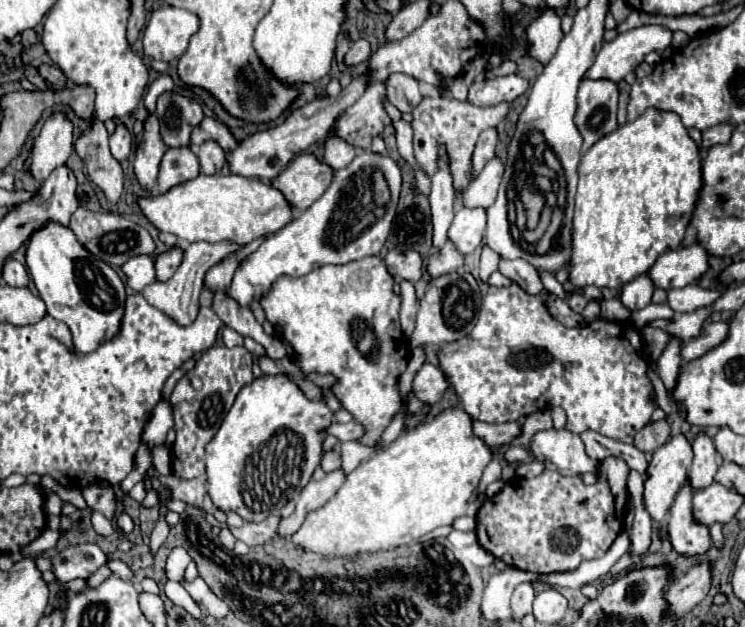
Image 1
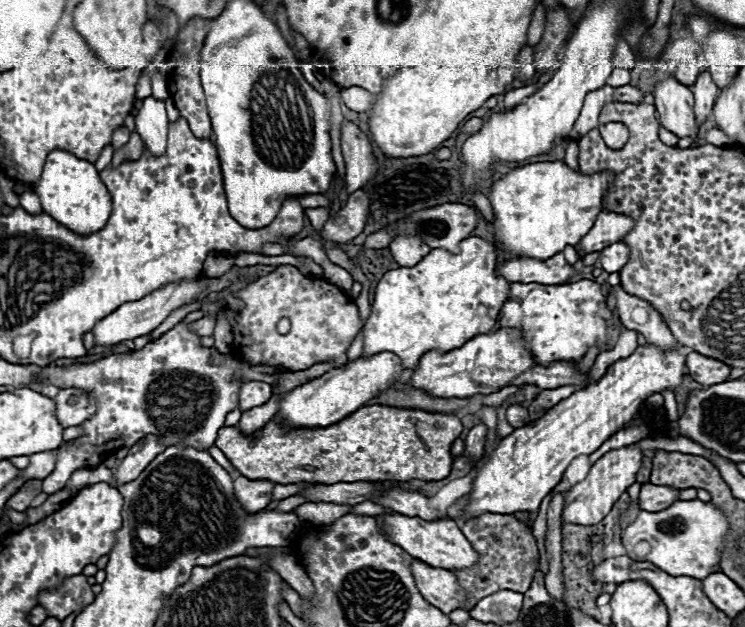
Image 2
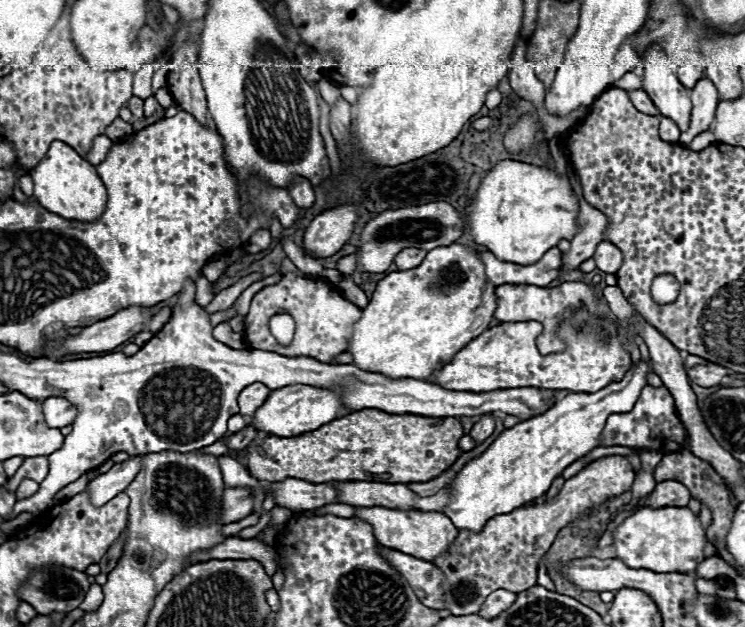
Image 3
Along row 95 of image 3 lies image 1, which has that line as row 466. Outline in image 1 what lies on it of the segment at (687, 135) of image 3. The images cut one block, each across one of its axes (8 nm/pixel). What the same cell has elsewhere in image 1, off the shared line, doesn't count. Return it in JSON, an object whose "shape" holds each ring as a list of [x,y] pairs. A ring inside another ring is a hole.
{"shape":[[[700,432],[694,442],[694,460],[688,472],[688,482],[692,484],[692,488],[706,488],[714,482],[714,474],[720,466],[720,456],[714,448],[712,438],[706,432]]]}

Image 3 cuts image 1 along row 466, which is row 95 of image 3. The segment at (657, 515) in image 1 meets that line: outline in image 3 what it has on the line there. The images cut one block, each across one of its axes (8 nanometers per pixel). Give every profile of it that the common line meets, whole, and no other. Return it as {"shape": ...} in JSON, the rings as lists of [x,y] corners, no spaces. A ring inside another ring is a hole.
{"shape":[[[652,44],[642,60],[642,90],[652,98],[662,116],[672,118],[680,130],[688,128],[690,120],[690,92],[680,84],[666,64],[666,54],[658,44]]]}

